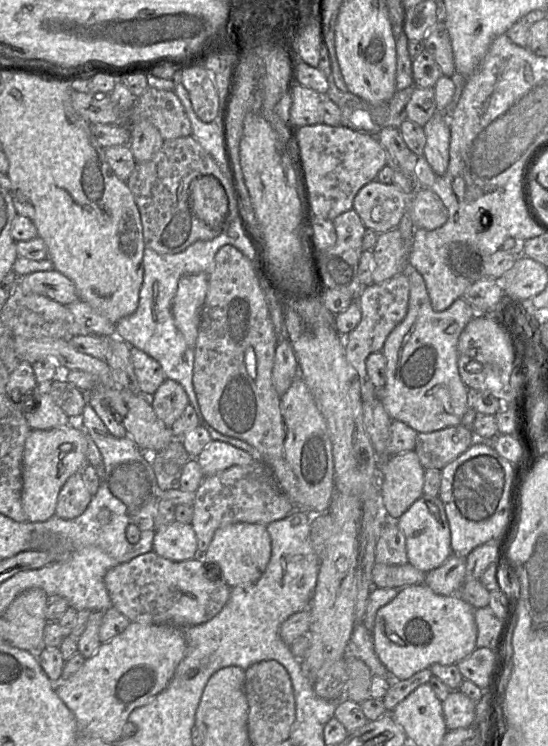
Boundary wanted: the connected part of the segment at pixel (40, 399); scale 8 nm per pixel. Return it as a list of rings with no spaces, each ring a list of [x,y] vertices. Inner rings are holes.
[[[38,384],[33,395],[36,406],[24,414],[32,430],[49,430],[73,424],[72,419],[62,411],[47,392],[46,385]]]

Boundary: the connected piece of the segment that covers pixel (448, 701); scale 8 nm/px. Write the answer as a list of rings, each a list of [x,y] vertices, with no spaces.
[[[452,690],[442,701],[444,720],[448,730],[465,728],[474,723],[476,703],[459,690]]]

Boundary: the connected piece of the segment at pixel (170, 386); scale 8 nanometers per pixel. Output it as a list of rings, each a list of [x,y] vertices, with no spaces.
[[[165,379],[150,398],[150,402],[156,416],[169,428],[190,404],[184,388],[171,379]]]

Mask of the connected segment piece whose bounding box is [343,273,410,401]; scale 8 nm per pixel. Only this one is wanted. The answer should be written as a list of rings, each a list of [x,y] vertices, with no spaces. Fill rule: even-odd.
[[[400,273],[382,283],[364,286],[360,293],[361,320],[353,331],[343,337],[345,337],[346,358],[357,372],[362,401],[377,398],[376,387],[367,374],[366,360],[371,353],[382,351],[390,332],[405,318],[408,310],[409,290],[407,275]]]

